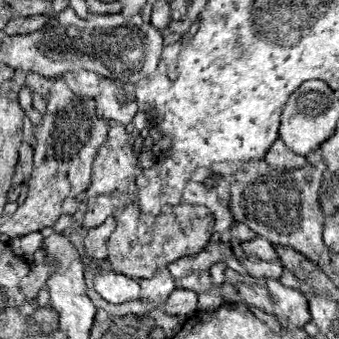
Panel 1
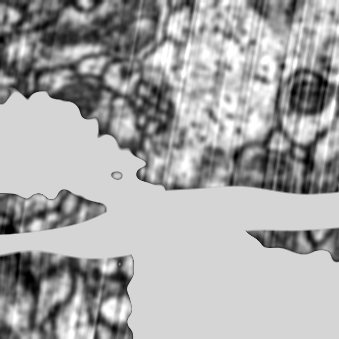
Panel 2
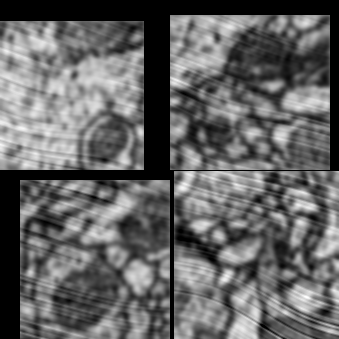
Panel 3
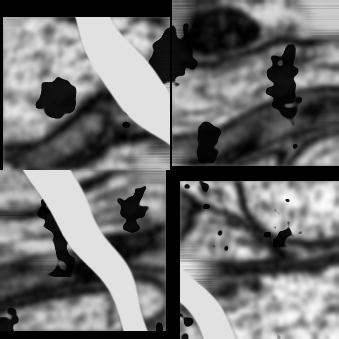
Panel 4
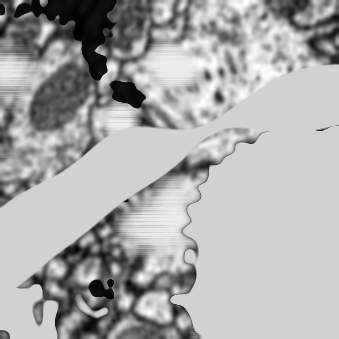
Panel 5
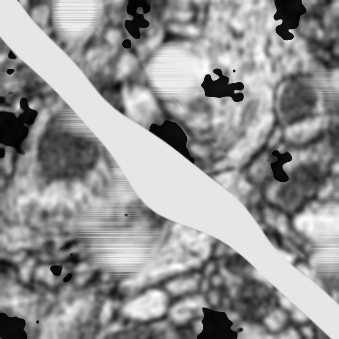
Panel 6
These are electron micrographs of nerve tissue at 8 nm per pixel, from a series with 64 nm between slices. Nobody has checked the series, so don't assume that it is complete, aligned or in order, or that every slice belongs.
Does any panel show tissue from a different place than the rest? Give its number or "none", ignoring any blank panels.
4

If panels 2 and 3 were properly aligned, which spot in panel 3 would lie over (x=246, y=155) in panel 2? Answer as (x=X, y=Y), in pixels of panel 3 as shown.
(x=246, y=33)

